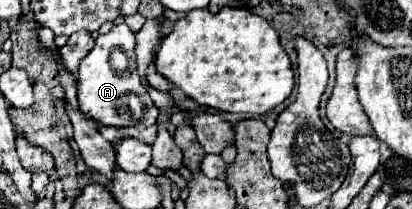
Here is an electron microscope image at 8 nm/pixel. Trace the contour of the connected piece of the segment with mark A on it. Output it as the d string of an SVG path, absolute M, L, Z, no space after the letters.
M125 23L115 25L107 35L99 35L95 39L95 47L81 59L77 69L77 99L83 113L89 113L89 117L97 119L101 125L125 127L141 121L147 109L157 109L157 107L149 99L147 89L143 87L133 67L129 67L123 73L111 67L111 53L115 49L121 49L127 55L129 65L135 65L135 35Z

